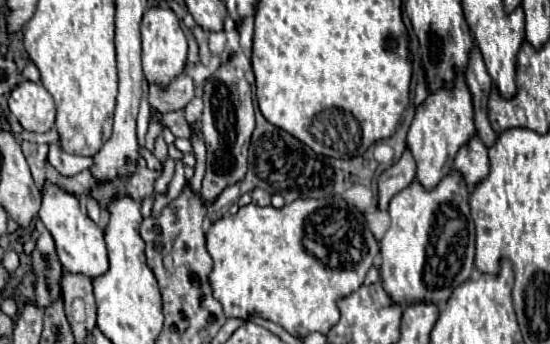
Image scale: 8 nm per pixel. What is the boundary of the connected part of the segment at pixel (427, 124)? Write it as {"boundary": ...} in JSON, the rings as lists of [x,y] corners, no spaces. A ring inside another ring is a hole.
{"boundary":[[[461,71],[453,81],[451,89],[437,89],[427,95],[427,99],[417,107],[413,123],[407,133],[407,145],[417,161],[417,181],[425,189],[433,189],[449,171],[453,169],[455,153],[465,145],[475,133],[473,123],[473,103],[471,93]]]}

